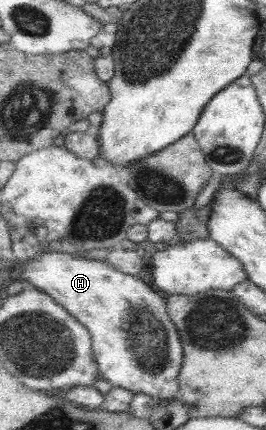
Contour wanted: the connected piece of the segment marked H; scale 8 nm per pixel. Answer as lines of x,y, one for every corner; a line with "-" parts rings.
49,250
25,263
18,263
21,278
33,287
43,290
64,309
73,314
92,333
93,351
102,377
111,385
129,389
135,394
144,393
159,398
175,398
179,395
179,376
183,365
183,345
169,317
168,299
133,275
123,272
107,260
86,259
83,255

